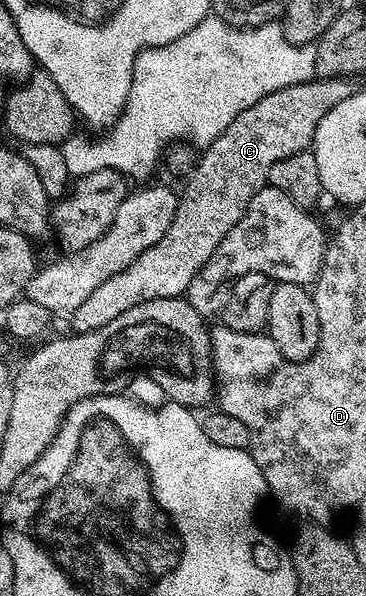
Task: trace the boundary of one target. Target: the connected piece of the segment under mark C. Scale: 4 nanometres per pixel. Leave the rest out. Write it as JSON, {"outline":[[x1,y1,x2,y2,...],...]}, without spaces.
{"outline":[[315,79,265,95,265,99,241,111,219,138,202,150,186,178,187,186,178,194,173,223,163,238,133,259,129,267,101,283,81,307,69,314,72,334,97,331,137,303,186,294,199,268,239,222,253,195,268,184,271,166,289,155,304,152,312,144,321,119,333,110,333,106,327,107,327,95,313,95,311,87,315,87]]}

